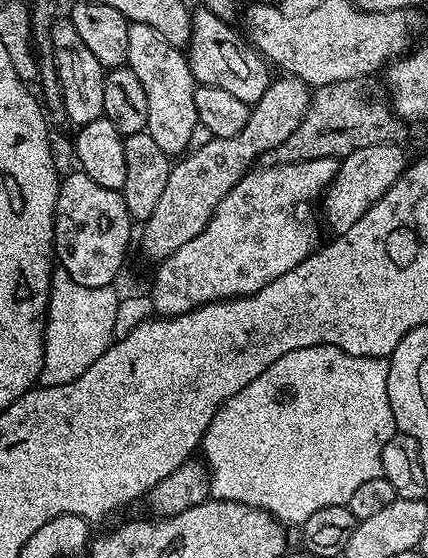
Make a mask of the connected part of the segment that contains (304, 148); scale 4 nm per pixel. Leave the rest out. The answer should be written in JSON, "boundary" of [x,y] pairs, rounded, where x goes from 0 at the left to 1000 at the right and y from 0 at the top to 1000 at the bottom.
{"boundary":[[[850,140],[783,145],[773,152],[745,154],[729,161],[720,199],[708,217],[699,220],[699,229],[689,231],[687,238],[680,238],[680,244],[643,267],[610,278],[605,289],[612,297],[643,299],[652,294],[696,292],[713,287],[787,285],[829,274],[829,267],[848,267],[857,260],[925,251],[928,226],[932,226],[932,215],[914,197],[897,161],[879,163]]]}

